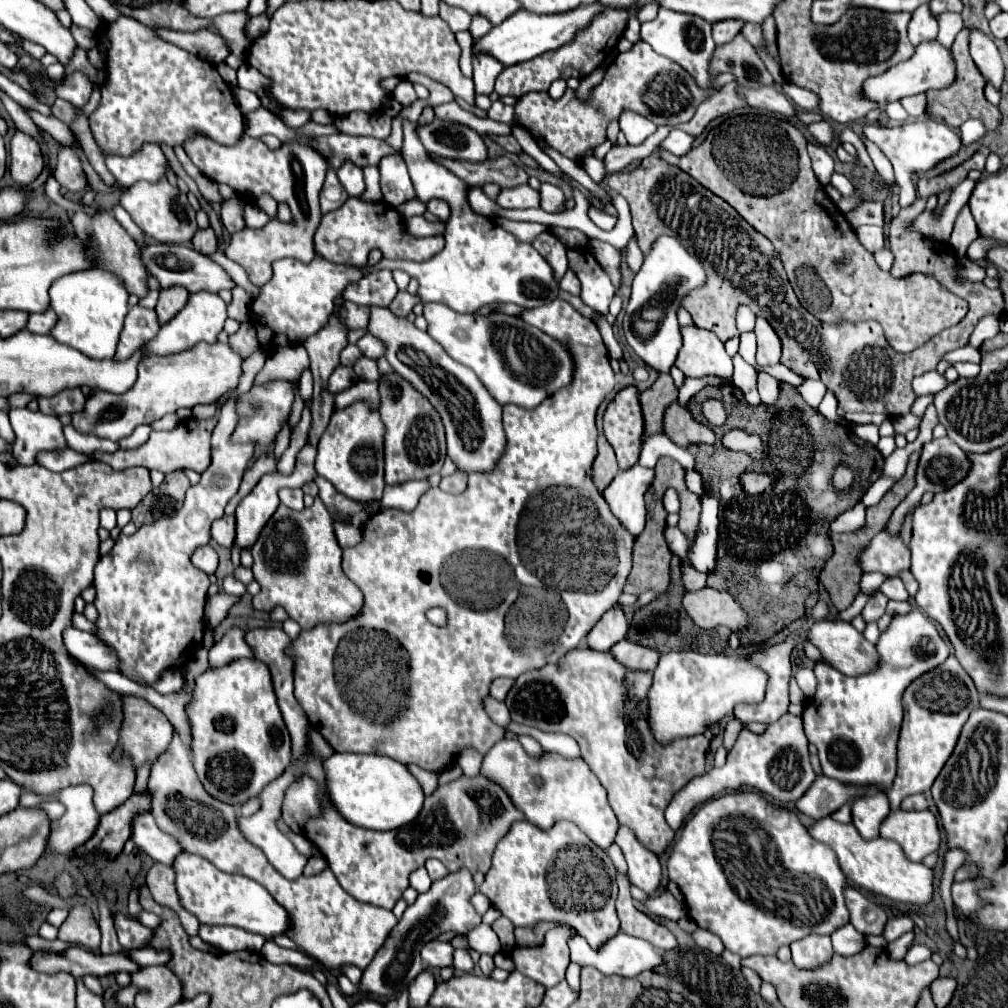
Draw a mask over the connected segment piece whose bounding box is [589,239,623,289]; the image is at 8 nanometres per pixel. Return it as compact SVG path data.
M591 239L589 247L591 247L593 255L597 257L597 261L603 265L603 269L609 273L615 289L619 289L621 287L621 263L623 263L621 253L617 253L617 249L613 245L597 241L597 239Z

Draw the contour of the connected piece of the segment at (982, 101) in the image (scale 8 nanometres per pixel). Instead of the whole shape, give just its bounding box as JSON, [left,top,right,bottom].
[925,27,1001,131]

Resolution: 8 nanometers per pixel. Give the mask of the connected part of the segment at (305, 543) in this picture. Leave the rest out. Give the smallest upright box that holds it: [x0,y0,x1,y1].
[251,497,365,629]

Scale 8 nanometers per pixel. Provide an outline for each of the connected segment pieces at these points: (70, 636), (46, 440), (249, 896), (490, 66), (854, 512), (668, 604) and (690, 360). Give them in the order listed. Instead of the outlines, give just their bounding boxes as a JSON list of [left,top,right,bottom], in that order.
[[65,627,119,671],[9,407,67,465],[173,853,291,939],[473,53,505,95],[829,501,865,533],[629,555,701,653],[675,327,731,377]]

